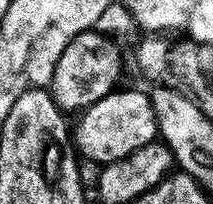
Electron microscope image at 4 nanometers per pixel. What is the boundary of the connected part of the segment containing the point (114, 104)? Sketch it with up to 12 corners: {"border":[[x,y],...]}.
{"border":[[114,89],[84,108],[74,146],[96,165],[157,138],[152,96]]}

